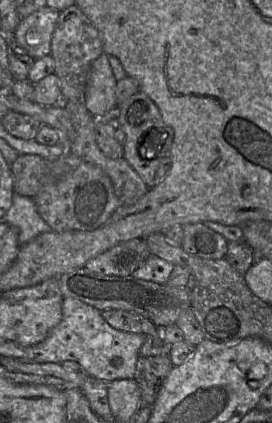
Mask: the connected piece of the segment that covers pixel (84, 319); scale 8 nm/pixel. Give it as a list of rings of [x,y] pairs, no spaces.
[[[64,298],[62,320],[48,337],[30,349],[30,355],[19,358],[33,363],[78,362],[91,377],[112,382],[119,379],[137,379],[139,374],[139,350],[146,336],[114,329],[101,316],[101,312],[73,298]]]

